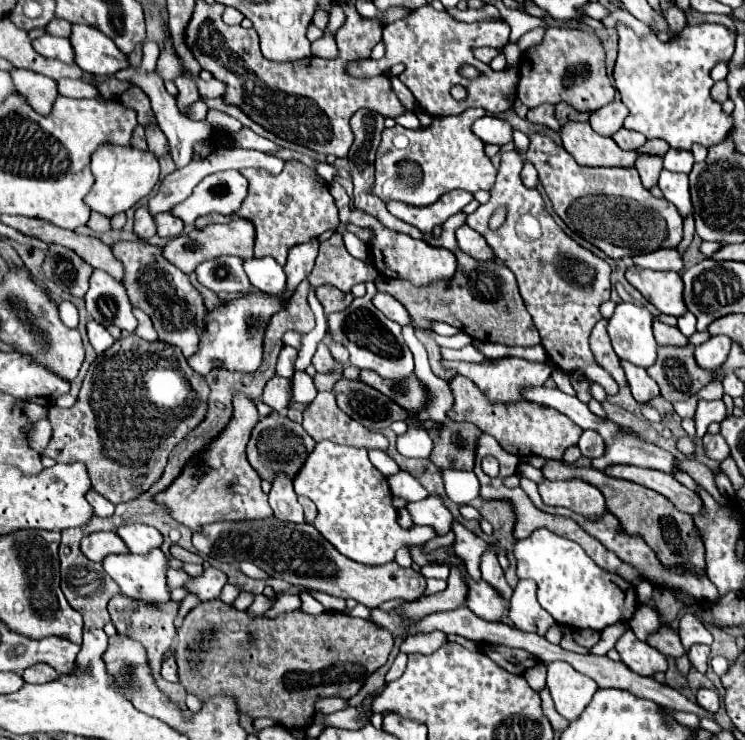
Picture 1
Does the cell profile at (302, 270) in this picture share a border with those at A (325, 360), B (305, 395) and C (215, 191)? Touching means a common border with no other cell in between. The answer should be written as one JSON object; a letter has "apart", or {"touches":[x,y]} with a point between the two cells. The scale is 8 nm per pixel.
{"A":"apart","B":"apart","C":"apart"}

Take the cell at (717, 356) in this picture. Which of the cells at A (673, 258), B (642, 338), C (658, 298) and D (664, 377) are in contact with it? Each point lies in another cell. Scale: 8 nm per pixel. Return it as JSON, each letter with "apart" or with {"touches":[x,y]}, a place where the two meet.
{"A":"apart","B":"apart","C":"apart","D":{"touches":[700,366]}}

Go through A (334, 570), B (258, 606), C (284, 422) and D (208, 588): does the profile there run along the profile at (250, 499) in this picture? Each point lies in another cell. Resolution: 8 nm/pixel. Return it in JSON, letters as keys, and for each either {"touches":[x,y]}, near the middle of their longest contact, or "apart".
{"A":{"touches":[232,520]},"B":"apart","C":{"touches":[246,453]},"D":"apart"}

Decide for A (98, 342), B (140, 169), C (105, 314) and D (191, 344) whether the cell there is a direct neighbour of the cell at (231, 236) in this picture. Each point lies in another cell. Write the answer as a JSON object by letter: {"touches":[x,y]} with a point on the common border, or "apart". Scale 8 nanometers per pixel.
{"A":"apart","B":"apart","C":"apart","D":{"touches":[172,262]}}

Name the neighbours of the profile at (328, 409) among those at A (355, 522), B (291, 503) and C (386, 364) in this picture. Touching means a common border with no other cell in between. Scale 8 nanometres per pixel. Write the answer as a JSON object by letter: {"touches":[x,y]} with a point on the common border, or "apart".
{"A":{"touches":[341,444]},"B":"apart","C":"apart"}

